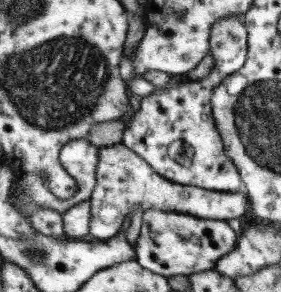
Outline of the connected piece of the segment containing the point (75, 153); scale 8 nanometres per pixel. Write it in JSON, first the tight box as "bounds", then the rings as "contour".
{"bounds":[20,140,98,214],"contour":[[[72,140],[60,148],[60,166],[76,182],[76,192],[70,198],[58,198],[46,188],[46,182],[38,174],[22,174],[20,180],[30,194],[30,200],[46,208],[58,210],[60,214],[70,208],[70,204],[88,200],[96,186],[96,166],[98,166],[98,148],[88,140]]]}

